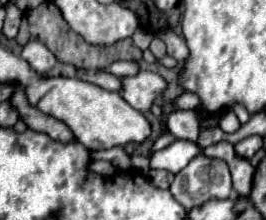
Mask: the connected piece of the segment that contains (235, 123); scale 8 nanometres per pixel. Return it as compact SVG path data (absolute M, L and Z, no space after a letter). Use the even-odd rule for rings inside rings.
M225 111L225 113L221 115L221 119L219 119L219 127L221 127L225 133L235 133L235 131L241 127L241 123L239 123L239 119L237 119L237 115L235 115L233 111Z

